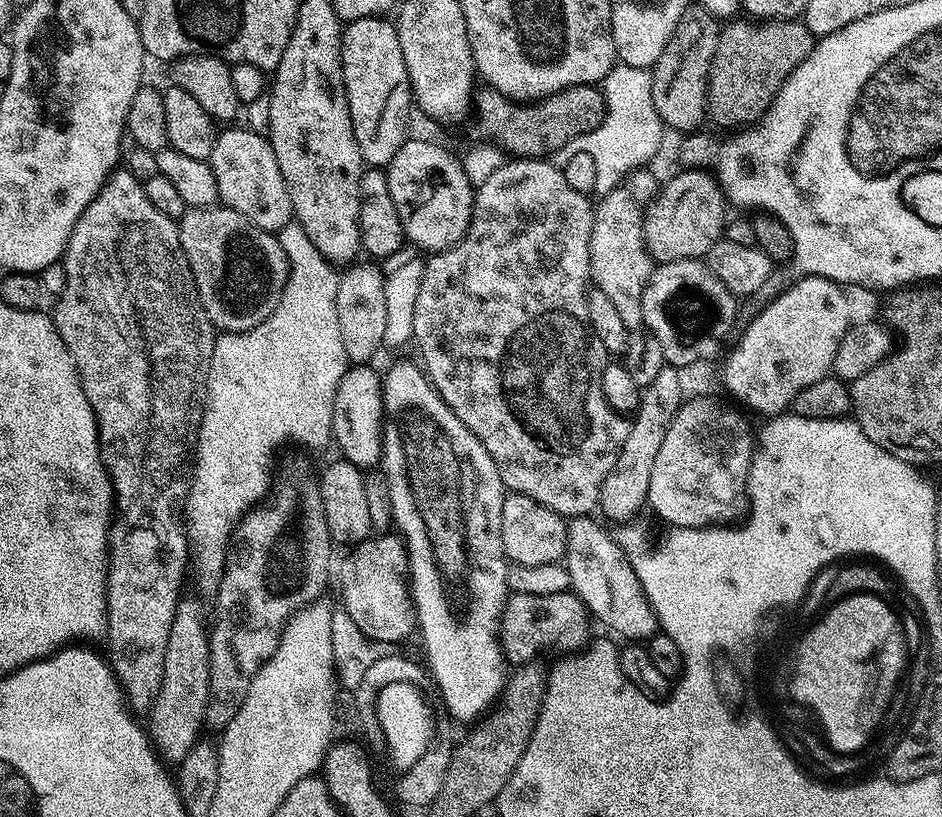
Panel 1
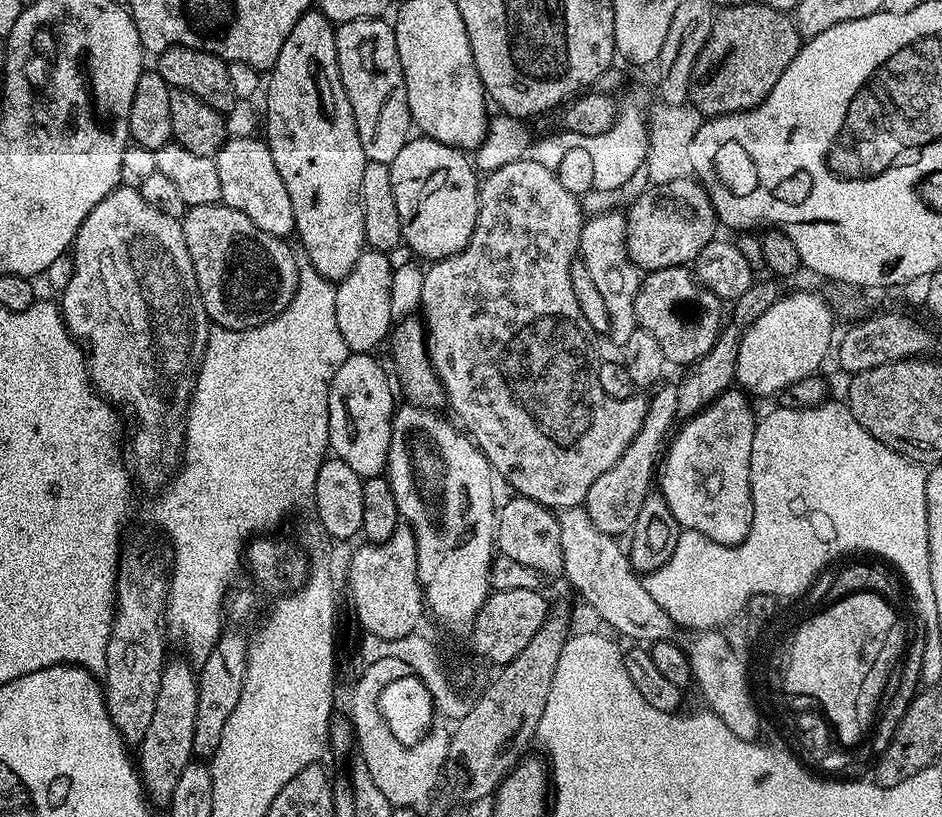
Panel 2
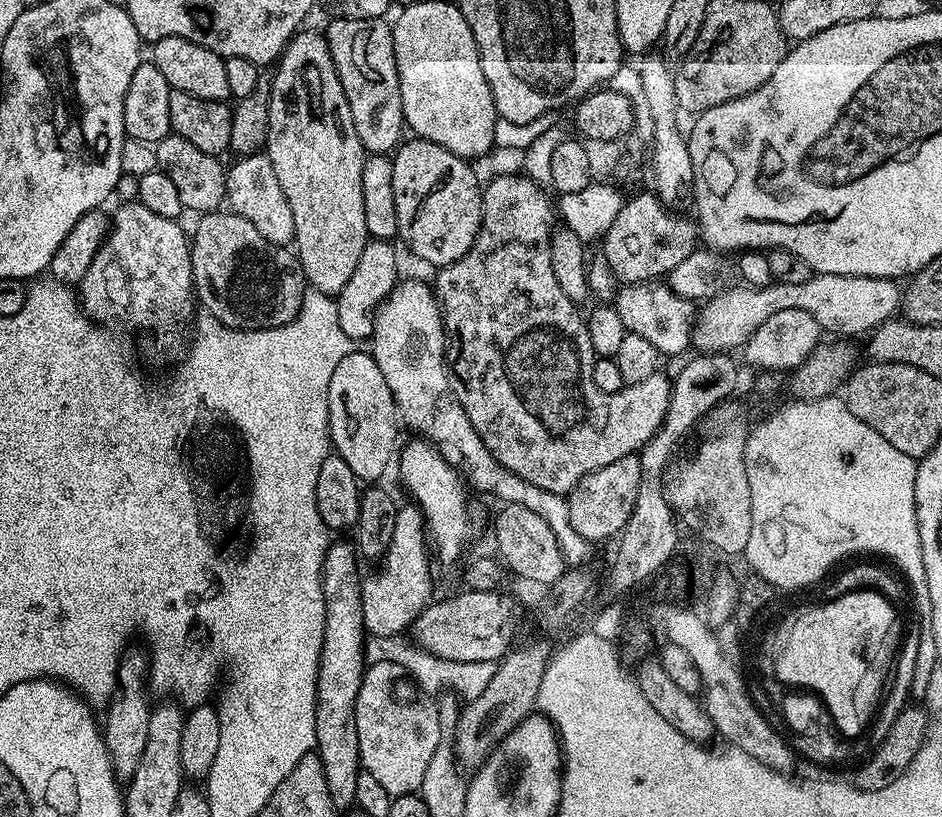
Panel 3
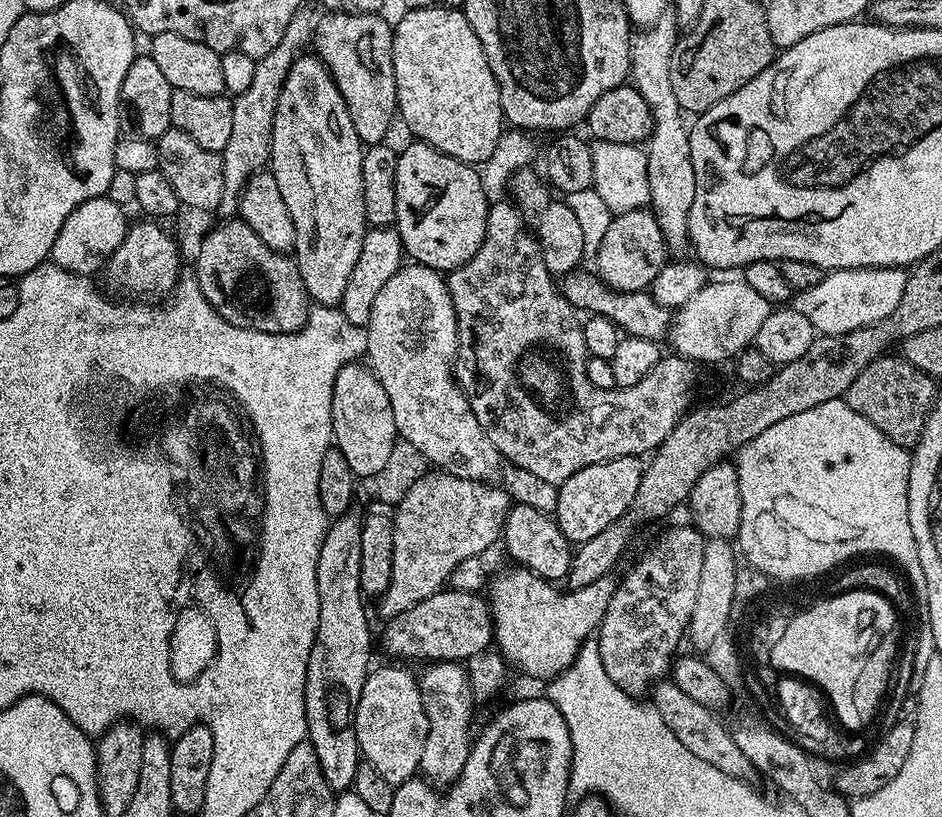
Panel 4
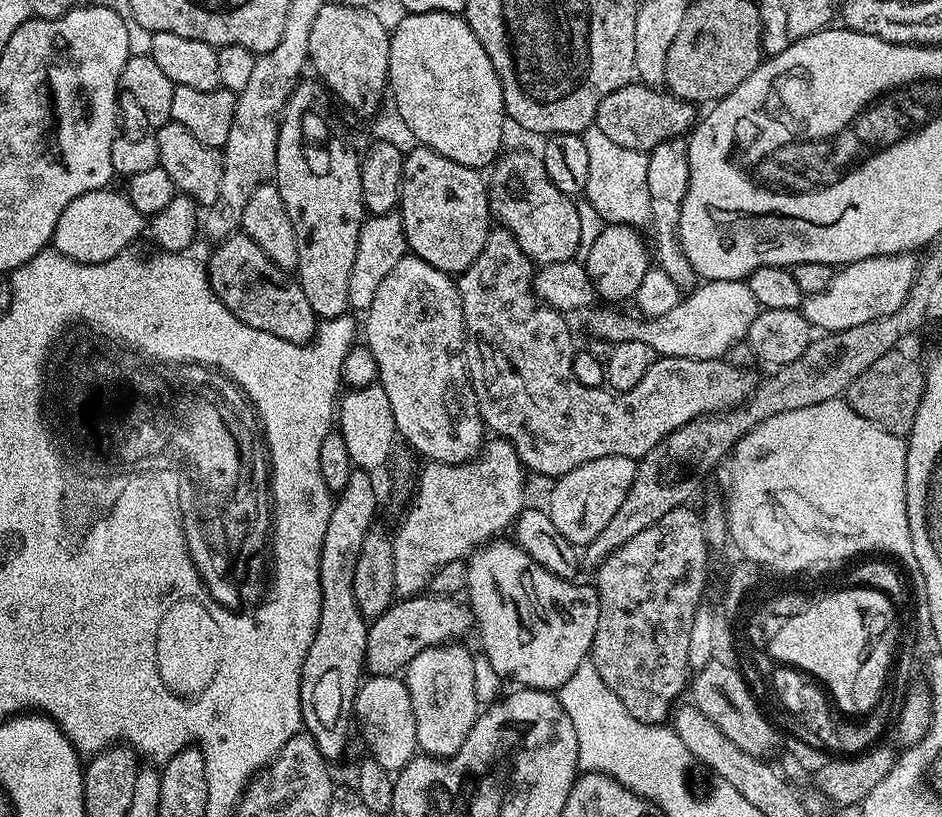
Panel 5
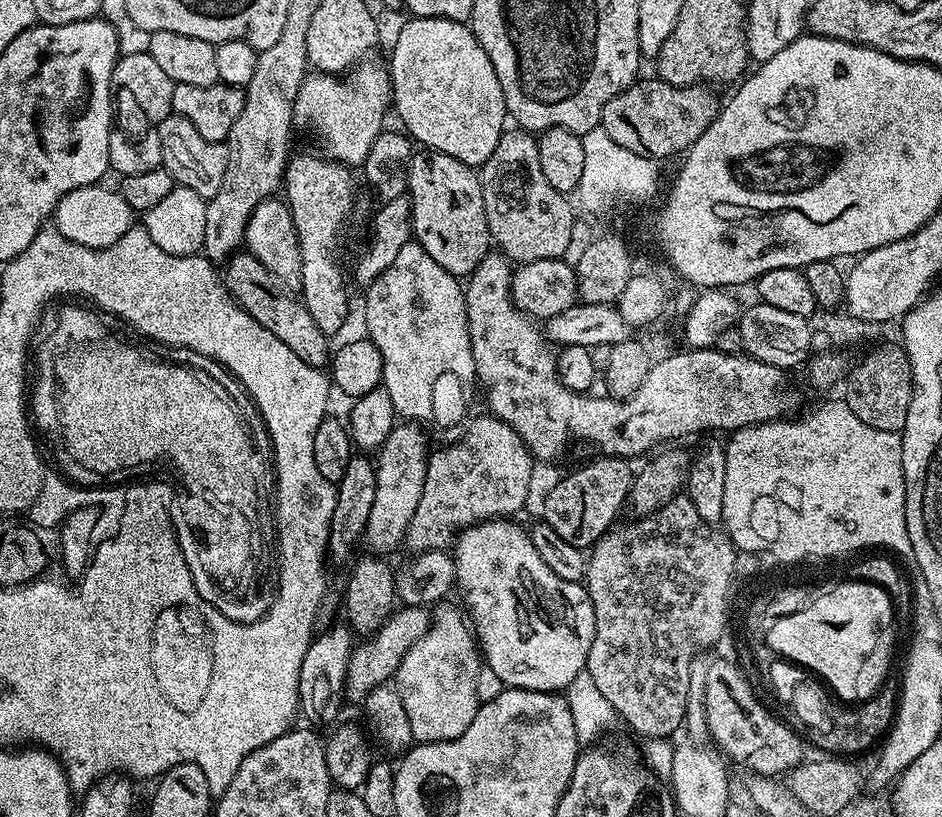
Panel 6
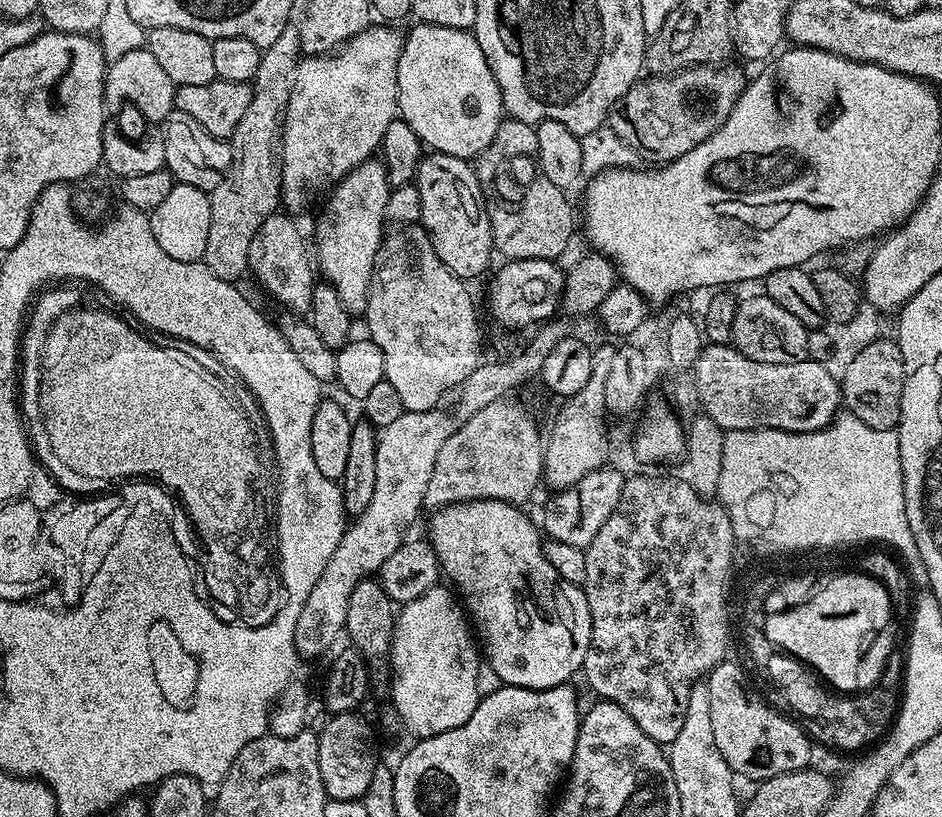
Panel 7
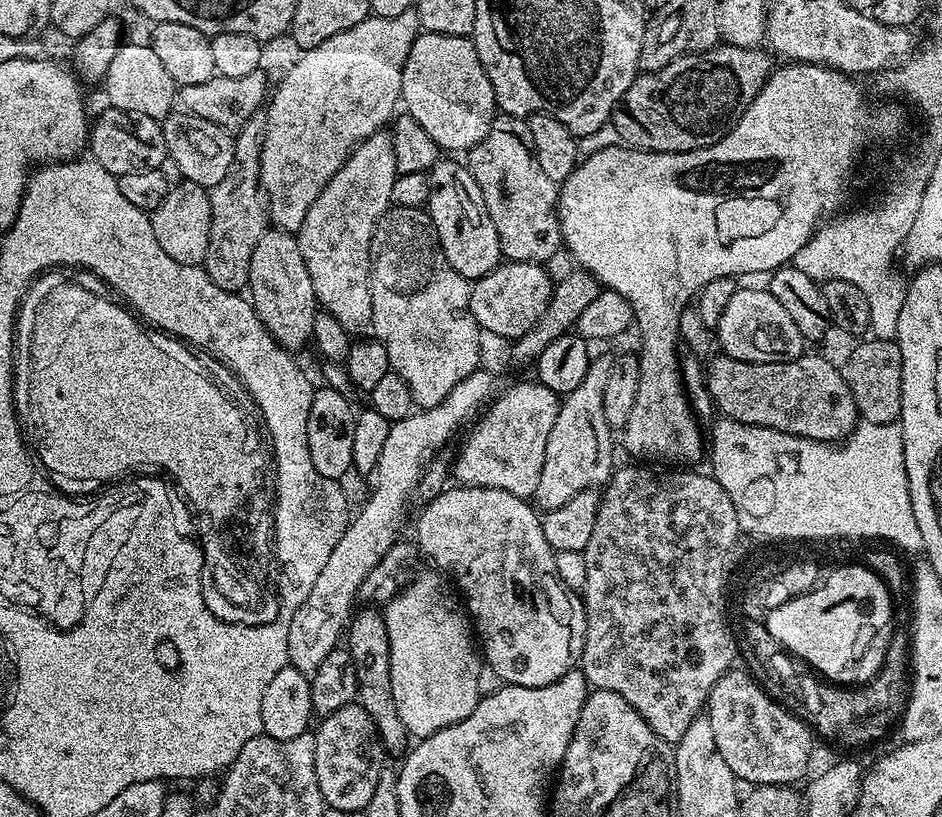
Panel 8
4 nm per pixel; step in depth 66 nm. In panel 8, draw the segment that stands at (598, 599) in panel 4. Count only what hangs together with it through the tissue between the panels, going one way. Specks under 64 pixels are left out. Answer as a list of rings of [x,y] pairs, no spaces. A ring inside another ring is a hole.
[[[467,486],[452,487],[445,487],[444,491],[423,505],[424,509],[421,510],[420,517],[416,520],[416,537],[414,537],[419,551],[423,555],[425,552],[437,564],[433,565],[441,573],[447,574],[451,583],[458,589],[459,595],[462,597],[462,603],[470,617],[471,623],[474,625],[474,632],[478,637],[478,644],[482,649],[483,659],[498,674],[501,682],[504,684],[517,684],[518,686],[530,686],[531,688],[550,686],[550,682],[558,682],[558,678],[562,678],[562,674],[573,671],[579,665],[588,623],[584,613],[583,599],[577,593],[571,592],[562,582],[562,578],[558,578],[556,553],[552,551],[550,542],[546,542],[546,534],[542,534],[541,517],[538,515],[537,509],[525,497],[515,496],[506,490],[469,488]]]

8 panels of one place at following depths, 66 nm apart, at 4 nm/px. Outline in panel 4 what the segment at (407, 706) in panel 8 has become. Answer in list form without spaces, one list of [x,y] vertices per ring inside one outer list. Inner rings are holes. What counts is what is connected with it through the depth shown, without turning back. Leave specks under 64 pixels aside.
[[[432,662],[427,665],[424,676],[419,677],[420,693],[428,719],[426,746],[422,750],[420,772],[423,779],[433,786],[451,786],[462,774],[472,732],[472,687],[468,681],[467,671],[456,662]]]

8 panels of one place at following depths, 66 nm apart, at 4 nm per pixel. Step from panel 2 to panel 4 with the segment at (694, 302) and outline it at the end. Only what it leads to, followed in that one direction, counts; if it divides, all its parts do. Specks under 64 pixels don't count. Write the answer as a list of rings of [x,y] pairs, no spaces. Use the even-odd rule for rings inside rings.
[[[584,271],[565,272],[562,276],[564,297],[572,303],[573,308],[584,314],[604,316],[610,322],[614,322],[621,333],[630,336],[660,342],[663,341],[663,336],[665,339],[669,335],[674,319],[673,313],[663,308],[652,296],[651,291],[616,292],[601,280],[595,271]]]

